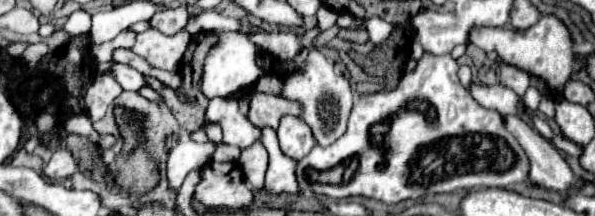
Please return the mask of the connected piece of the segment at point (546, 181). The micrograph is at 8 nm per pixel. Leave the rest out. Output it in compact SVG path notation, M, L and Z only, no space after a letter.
M517 114L503 116L503 122L529 158L529 180L541 188L565 194L575 182L575 172L557 148Z

